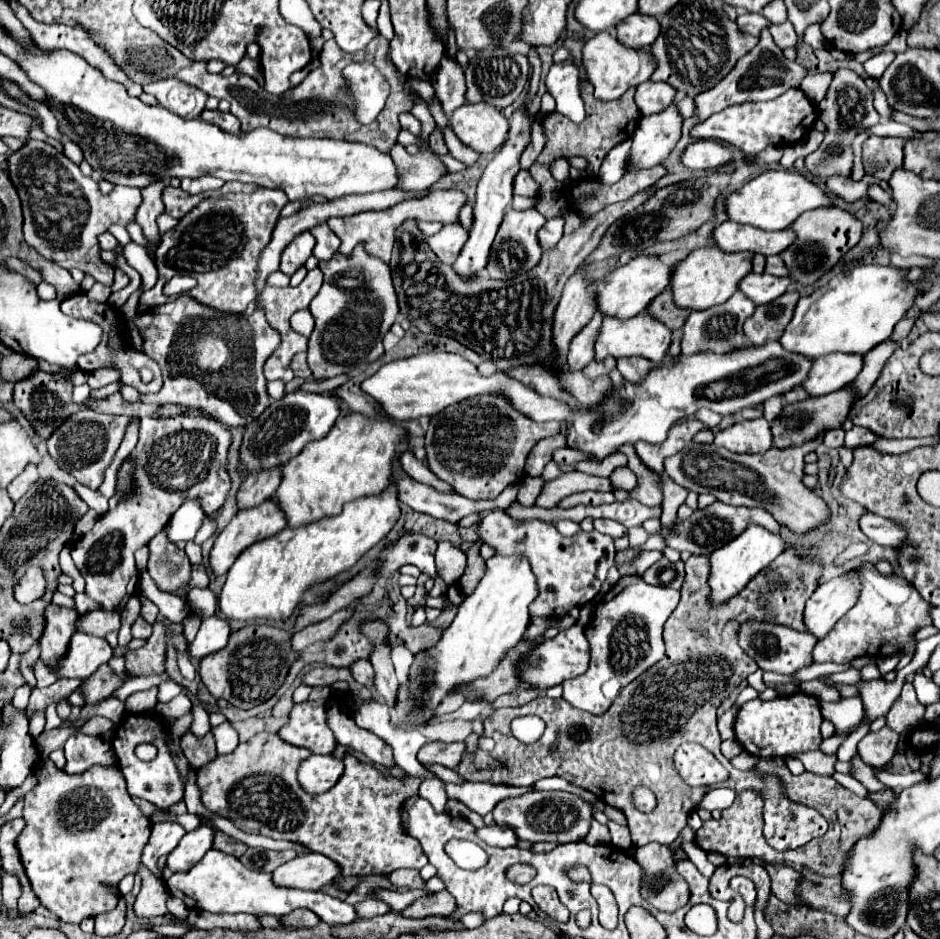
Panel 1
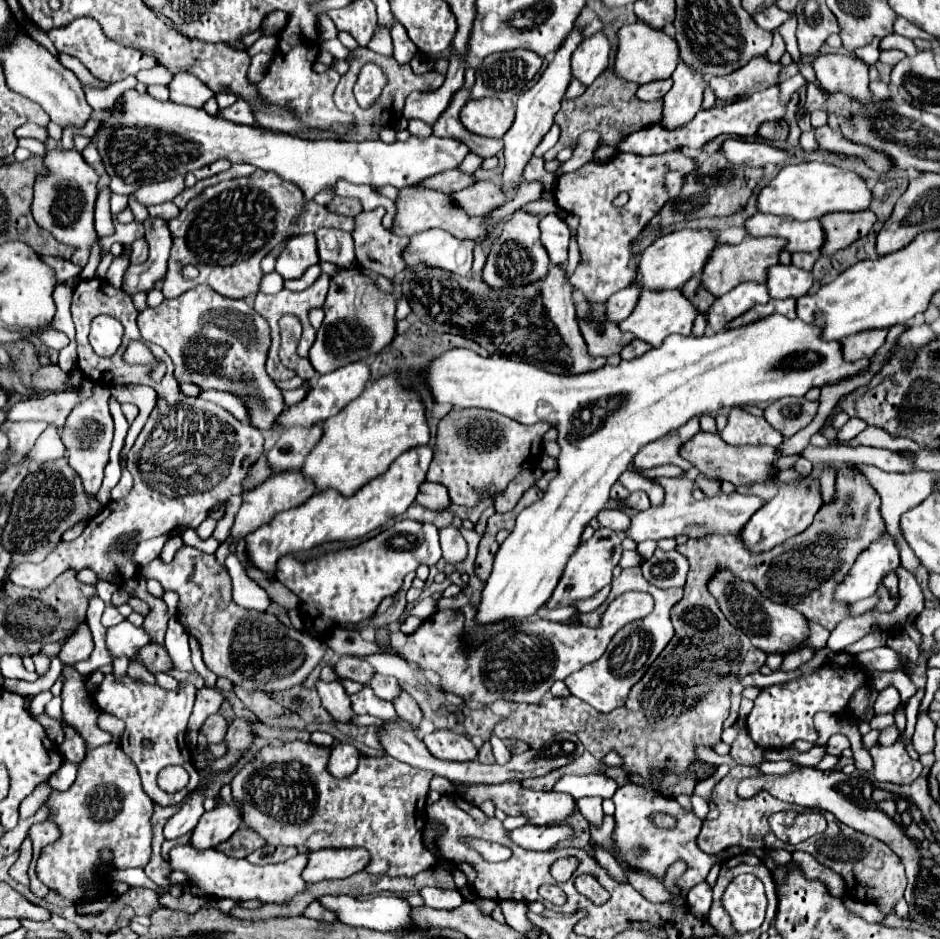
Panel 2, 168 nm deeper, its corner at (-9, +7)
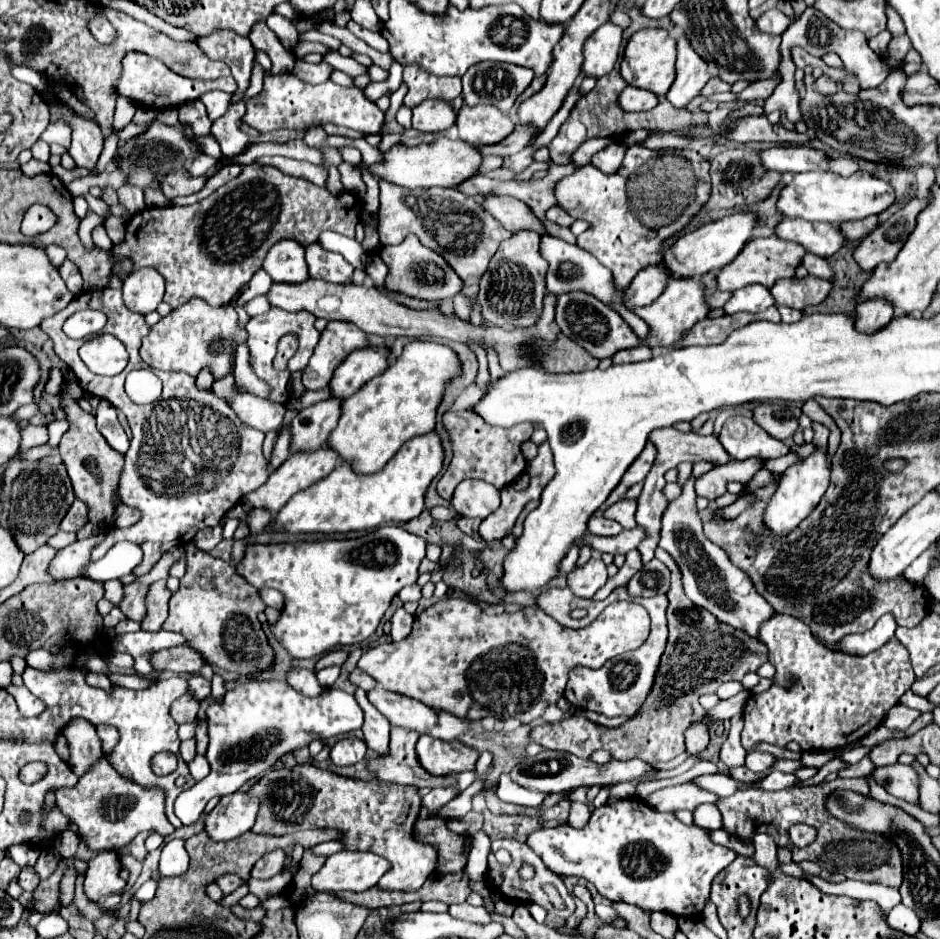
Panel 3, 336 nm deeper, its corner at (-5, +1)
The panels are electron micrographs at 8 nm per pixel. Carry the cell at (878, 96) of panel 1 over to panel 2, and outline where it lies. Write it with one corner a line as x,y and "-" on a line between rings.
876,37
870,44
857,48
854,51
855,54
868,65
870,80
880,77
879,72
875,67
875,63
879,60
879,43
880,39

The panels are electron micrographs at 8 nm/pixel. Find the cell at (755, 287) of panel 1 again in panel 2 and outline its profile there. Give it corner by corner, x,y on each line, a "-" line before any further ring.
776,265
768,269
768,291
772,299
804,297
814,283
810,271
804,271
796,265

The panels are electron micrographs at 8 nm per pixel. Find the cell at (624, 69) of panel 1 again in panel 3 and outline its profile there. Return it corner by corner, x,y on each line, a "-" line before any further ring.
642,29
636,31
624,49
624,59
620,65
620,75
630,87
640,87
664,97
674,81
674,63
676,63
676,41
664,29

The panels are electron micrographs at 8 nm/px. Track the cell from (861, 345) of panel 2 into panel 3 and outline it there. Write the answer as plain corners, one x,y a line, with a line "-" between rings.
864,301
856,305
854,327
858,333
876,333
892,319
892,307
886,301

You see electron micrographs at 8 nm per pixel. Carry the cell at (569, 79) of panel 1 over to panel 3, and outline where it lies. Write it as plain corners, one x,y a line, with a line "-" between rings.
606,23
598,27
584,43
582,77
602,77
614,69
618,59
618,47
622,41
622,29

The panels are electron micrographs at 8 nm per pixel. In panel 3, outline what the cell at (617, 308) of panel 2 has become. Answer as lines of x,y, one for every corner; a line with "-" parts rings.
658,265
642,269
628,285
628,289
624,289
624,301
622,301
624,307
638,309
638,307
650,305
660,295
660,289
664,289
668,279
670,277

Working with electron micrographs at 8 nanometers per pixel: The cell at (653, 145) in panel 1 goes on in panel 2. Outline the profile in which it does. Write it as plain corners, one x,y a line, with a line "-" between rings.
684,61
678,63
672,73
672,89
664,97
664,119
660,121
664,127
678,127
690,121
702,109
704,97
704,75
692,71

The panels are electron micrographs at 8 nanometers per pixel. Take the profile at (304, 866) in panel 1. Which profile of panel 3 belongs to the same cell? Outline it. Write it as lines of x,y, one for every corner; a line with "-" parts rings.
340,851
326,859
322,869
312,877
312,887
316,891
366,891
378,883
378,879
390,869
384,857
362,851

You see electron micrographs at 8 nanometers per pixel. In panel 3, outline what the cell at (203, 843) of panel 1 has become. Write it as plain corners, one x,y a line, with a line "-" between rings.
244,791
224,795
220,803
206,815
204,831
212,841
230,841
250,831
256,819
256,797

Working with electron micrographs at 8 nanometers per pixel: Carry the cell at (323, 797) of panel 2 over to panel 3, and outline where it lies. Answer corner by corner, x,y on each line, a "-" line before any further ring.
302,763
292,769
270,769
248,793
260,799
254,833
280,837
300,829
336,829
340,833
338,841
346,849
372,851
388,859
392,867
378,881
380,889
416,891
436,867
436,849
412,839
412,827
422,807
418,787
378,779
362,781

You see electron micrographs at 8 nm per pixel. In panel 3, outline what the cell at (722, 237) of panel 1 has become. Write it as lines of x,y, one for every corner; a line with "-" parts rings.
782,219
776,225
774,235
778,239
802,245
808,253
818,257
830,257
844,245
844,237
836,225
808,223
800,219

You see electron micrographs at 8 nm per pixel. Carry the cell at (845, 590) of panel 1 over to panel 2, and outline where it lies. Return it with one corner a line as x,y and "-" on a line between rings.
884,533
876,543
860,553
854,567
848,571
844,581
836,587
836,599
856,603
876,593
882,579
896,571
900,565
900,551
890,533

